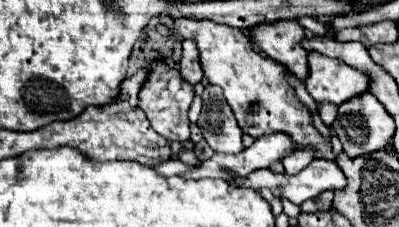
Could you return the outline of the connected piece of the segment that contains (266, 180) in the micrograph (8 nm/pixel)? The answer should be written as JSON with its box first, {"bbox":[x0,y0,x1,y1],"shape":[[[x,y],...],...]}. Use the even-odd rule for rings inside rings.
{"bbox":[227,160,347,204],"shape":[[[313,160],[305,170],[301,170],[299,174],[291,176],[291,174],[275,174],[271,172],[269,168],[263,168],[263,170],[257,170],[257,172],[251,172],[249,176],[235,176],[231,172],[227,172],[231,178],[231,182],[235,186],[241,186],[241,188],[253,188],[253,190],[263,190],[263,188],[269,188],[269,190],[277,190],[281,198],[287,198],[291,200],[293,204],[303,204],[305,200],[309,198],[315,198],[319,192],[323,190],[337,190],[337,188],[343,188],[347,184],[343,172],[339,170],[339,166],[333,162],[333,160]]]}

